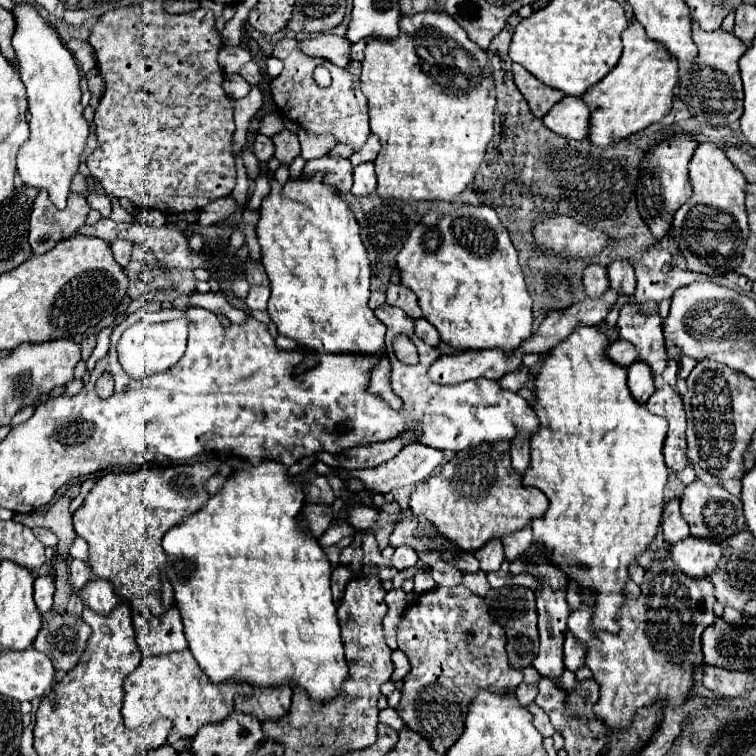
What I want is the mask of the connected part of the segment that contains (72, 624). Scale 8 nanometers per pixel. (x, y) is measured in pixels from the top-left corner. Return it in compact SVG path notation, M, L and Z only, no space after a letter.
M45 613L43 627L33 641L33 647L47 653L55 669L71 671L87 649L91 637L91 627L81 619L81 615L69 613Z

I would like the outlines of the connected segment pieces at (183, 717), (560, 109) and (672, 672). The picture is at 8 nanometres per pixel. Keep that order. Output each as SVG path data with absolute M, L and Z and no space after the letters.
M189 649L169 655L149 655L141 659L139 667L125 681L123 719L129 729L137 729L145 723L167 717L173 727L177 725L177 733L183 739L191 739L203 725L225 721L233 713L235 695L249 697L253 695L253 687L243 683L211 685Z
M563 97L545 117L543 123L553 133L567 139L585 139L589 129L589 109L579 97Z
M667 559L655 561L647 569L641 597L625 601L619 617L621 631L617 635L593 633L593 629L589 629L591 609L571 611L567 625L587 649L585 665L599 685L599 699L593 711L603 719L605 727L613 731L625 729L633 723L637 709L659 701L667 707L681 707L687 701L695 683L693 671L703 663L701 633L715 621L715 601L711 581L689 581L689 577L677 573Z

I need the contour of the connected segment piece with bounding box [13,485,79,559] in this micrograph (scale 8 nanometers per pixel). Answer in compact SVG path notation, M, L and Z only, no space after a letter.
M71 485L63 497L59 497L59 501L53 505L45 514L31 512L27 514L17 513L13 520L21 523L31 529L35 527L47 527L57 535L57 547L55 553L61 559L69 557L69 547L75 541L75 529L71 523L71 513L69 513L69 505L71 501L79 495L79 485Z

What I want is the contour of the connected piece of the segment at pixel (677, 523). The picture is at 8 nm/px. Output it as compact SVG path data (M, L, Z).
M673 499L665 505L663 509L663 521L661 521L661 527L663 527L663 535L665 535L665 541L669 545L675 545L679 541L683 541L685 537L689 537L689 525L685 523L685 519L681 517L679 513L679 501Z

